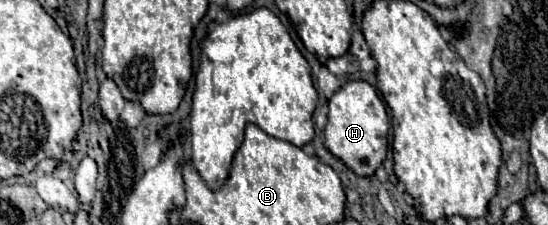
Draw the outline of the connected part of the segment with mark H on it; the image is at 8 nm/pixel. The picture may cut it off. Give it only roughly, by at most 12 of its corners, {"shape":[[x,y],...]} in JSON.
{"shape":[[362,79],[330,97],[326,149],[360,177],[386,157],[386,107]]}

